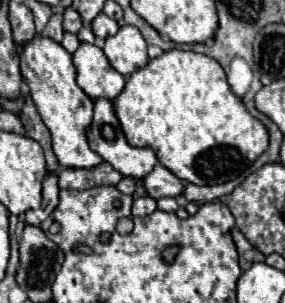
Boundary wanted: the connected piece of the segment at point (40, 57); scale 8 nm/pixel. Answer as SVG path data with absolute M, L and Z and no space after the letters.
M35 35L31 43L25 45L21 55L21 75L27 79L29 93L43 117L47 129L51 131L53 151L63 169L95 169L103 163L103 159L91 151L87 133L93 121L93 101L83 93L77 85L77 69L73 65L71 53L67 53L53 39Z

